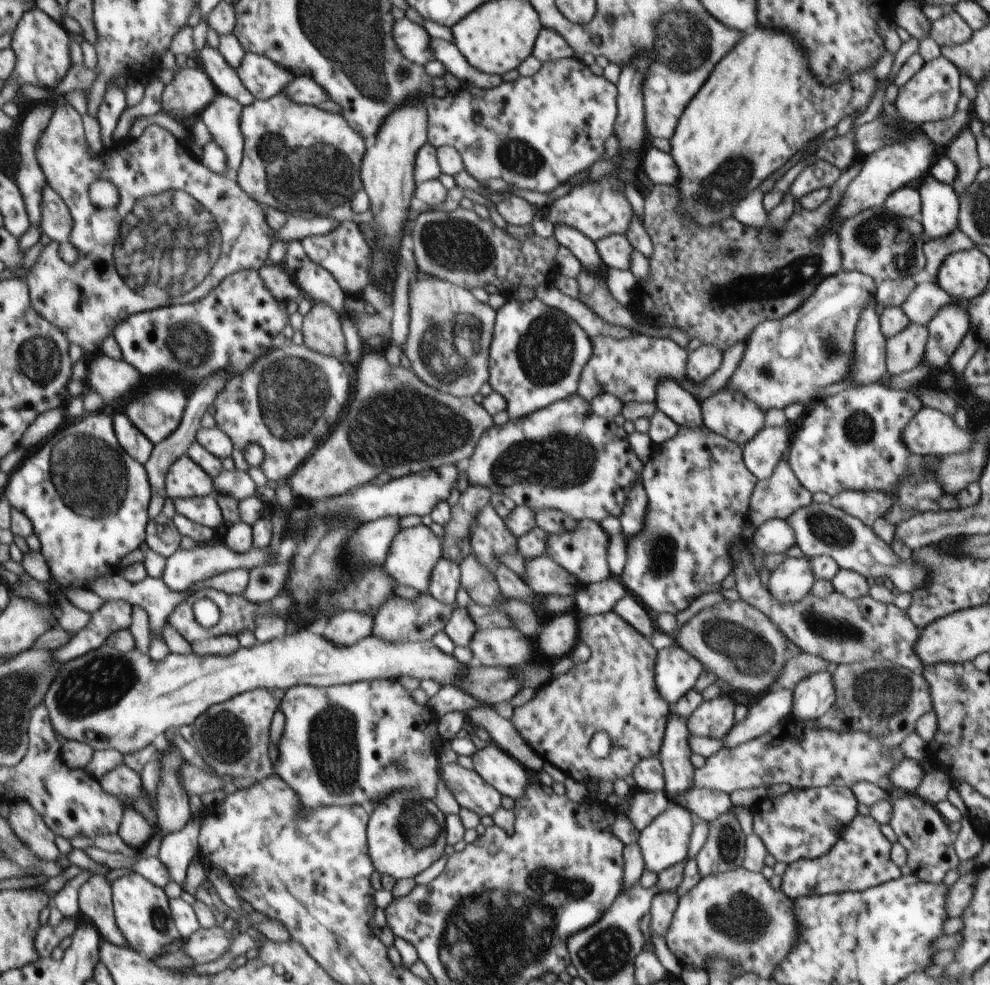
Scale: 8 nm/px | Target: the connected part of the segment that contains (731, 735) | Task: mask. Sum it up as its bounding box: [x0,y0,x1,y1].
[723,689,793,749]

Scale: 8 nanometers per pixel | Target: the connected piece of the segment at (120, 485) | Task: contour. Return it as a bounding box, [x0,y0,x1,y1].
[1,412,150,606]

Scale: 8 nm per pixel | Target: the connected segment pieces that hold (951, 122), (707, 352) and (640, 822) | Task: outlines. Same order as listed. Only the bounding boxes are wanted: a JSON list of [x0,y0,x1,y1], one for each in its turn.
[[920,94,973,146],[687,345,723,385],[626,791,670,831]]

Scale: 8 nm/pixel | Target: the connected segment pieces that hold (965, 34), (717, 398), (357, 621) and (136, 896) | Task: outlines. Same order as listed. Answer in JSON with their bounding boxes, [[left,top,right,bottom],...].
[[931,10,973,46],[702,389,765,447],[322,612,374,647],[112,873,182,959]]

